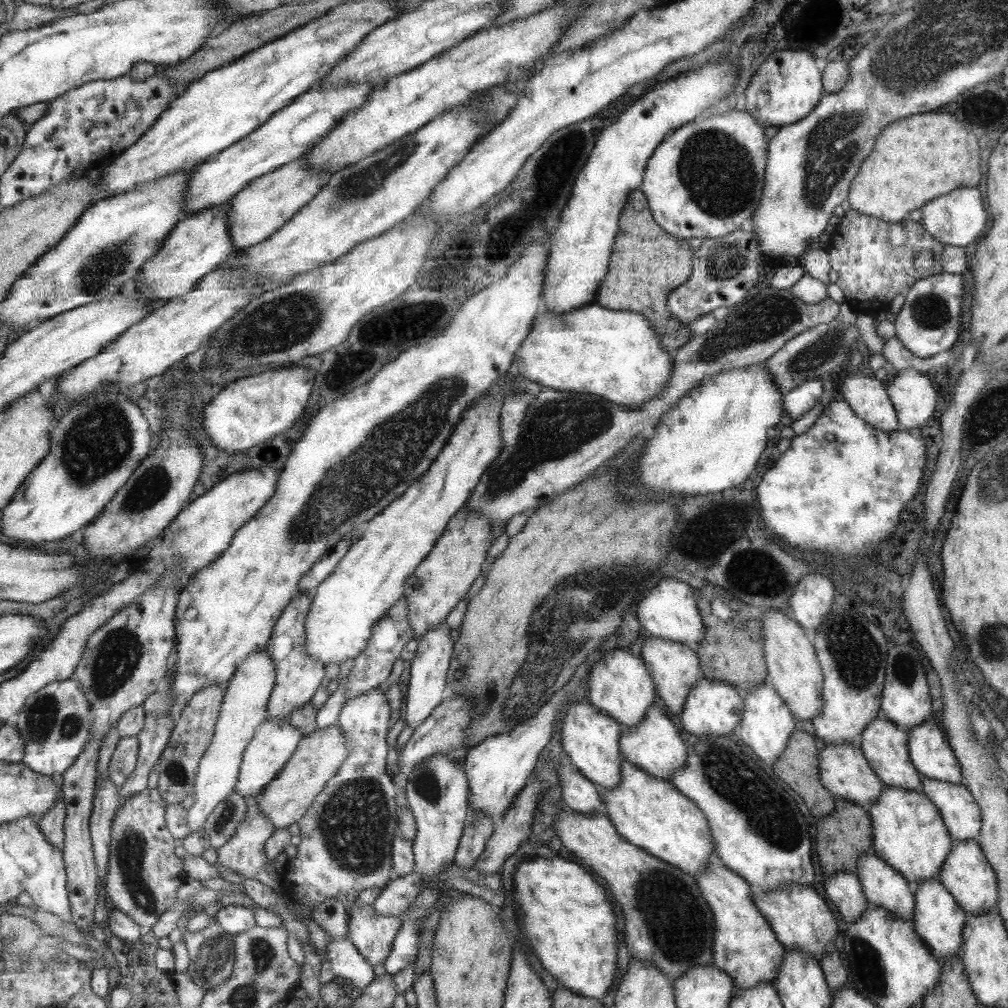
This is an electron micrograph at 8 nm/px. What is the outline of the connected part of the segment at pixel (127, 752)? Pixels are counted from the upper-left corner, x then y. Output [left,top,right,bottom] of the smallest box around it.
[110,736,140,788]

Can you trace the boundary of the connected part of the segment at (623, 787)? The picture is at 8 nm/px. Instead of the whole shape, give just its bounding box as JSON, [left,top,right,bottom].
[602,760,714,878]

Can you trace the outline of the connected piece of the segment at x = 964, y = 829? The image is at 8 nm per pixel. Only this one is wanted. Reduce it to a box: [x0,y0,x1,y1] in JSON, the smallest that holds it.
[921,775,982,840]

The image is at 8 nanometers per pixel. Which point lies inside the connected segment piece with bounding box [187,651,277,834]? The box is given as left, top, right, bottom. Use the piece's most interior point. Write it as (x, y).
(249, 692)

